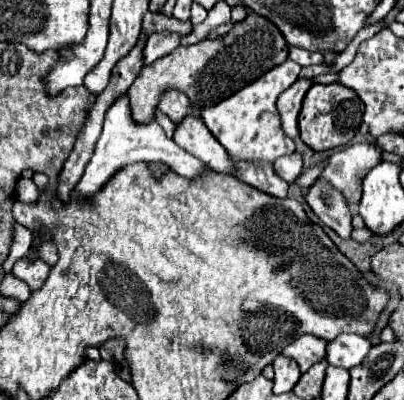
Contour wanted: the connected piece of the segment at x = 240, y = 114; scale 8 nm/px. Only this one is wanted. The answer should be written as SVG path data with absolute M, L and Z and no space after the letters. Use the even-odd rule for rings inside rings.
M286 60L282 66L270 70L270 74L258 78L258 82L252 82L250 86L238 90L238 94L232 94L216 106L202 110L204 124L226 148L232 162L274 162L276 158L294 152L294 140L286 138L286 134L282 134L282 128L278 126L276 100L298 80L298 74L300 66L292 60Z

